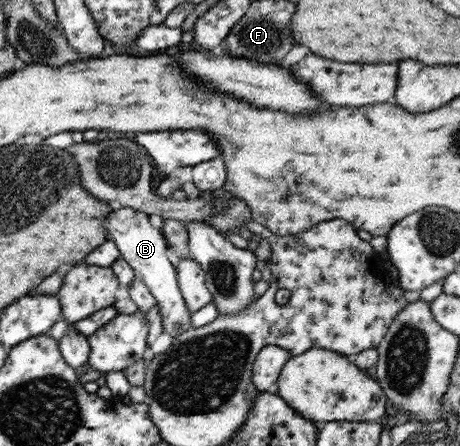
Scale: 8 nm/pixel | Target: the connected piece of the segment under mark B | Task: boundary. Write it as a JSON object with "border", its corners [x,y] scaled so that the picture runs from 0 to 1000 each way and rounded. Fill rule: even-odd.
{"border":[[[265,462],[257,471],[235,475],[222,504],[235,518],[239,536],[252,545],[265,578],[278,587],[300,623],[322,641],[322,650],[335,661],[348,688],[357,744],[385,758],[402,740],[413,738],[417,704],[409,697],[391,655],[380,596],[361,574],[365,552],[350,516],[330,507],[320,480],[278,462]]]}

